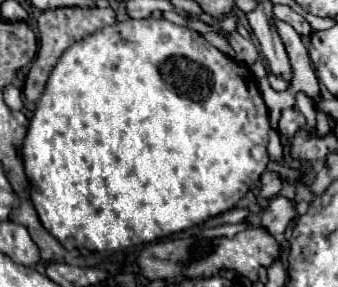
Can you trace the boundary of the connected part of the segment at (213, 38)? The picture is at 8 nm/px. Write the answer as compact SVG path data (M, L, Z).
M208 32L205 34L204 38L218 50L222 51L225 55L234 58L235 51L232 49L228 41L224 37L217 33Z

